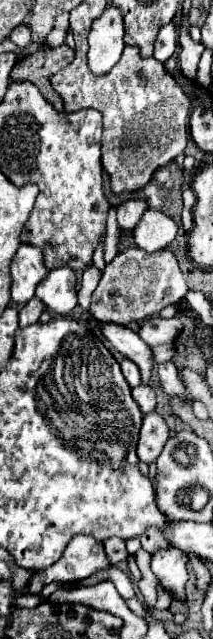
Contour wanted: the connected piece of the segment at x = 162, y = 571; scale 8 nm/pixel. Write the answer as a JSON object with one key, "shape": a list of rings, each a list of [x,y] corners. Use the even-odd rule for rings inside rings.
{"shape":[[[168,543],[168,549],[152,553],[152,571],[156,573],[158,583],[170,589],[178,603],[182,603],[186,595],[186,581],[188,581],[186,563],[188,553],[178,547],[172,547],[172,543]]]}

